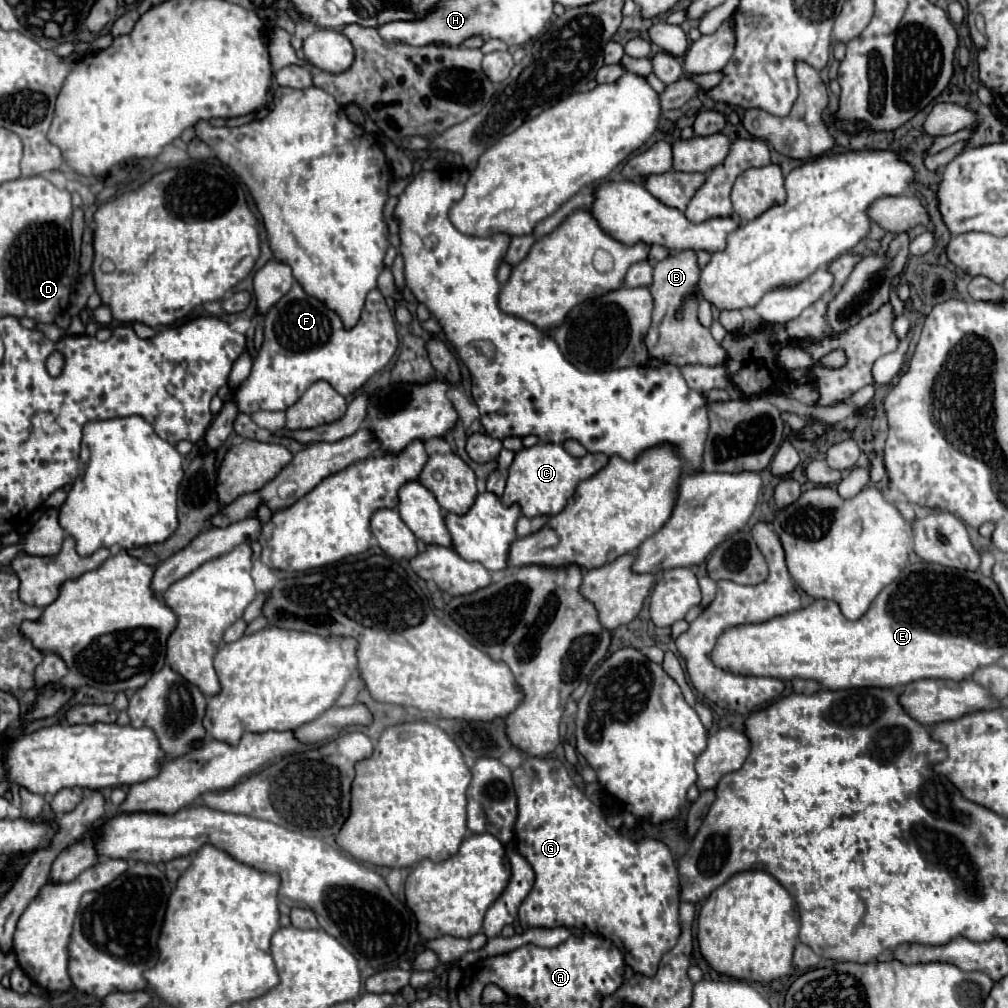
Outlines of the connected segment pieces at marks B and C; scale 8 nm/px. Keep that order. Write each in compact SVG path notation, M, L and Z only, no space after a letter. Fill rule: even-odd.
M693 249L675 251L669 253L663 261L659 261L653 269L653 283L651 283L651 295L655 299L653 309L653 323L649 327L649 333L645 337L645 347L649 351L649 357L663 359L667 363L673 363L677 367L683 367L687 363L699 363L699 365L719 365L727 359L727 349L719 345L707 327L699 325L697 321L697 279L699 279L699 265L697 255ZM683 307L683 319L675 319L675 309Z
M537 443L533 447L525 447L515 455L509 467L507 487L501 501L505 507L519 503L525 517L557 515L565 507L567 499L575 493L577 485L599 473L607 465L607 461L609 457L603 453L587 453L581 459L571 457L561 445L555 443Z

